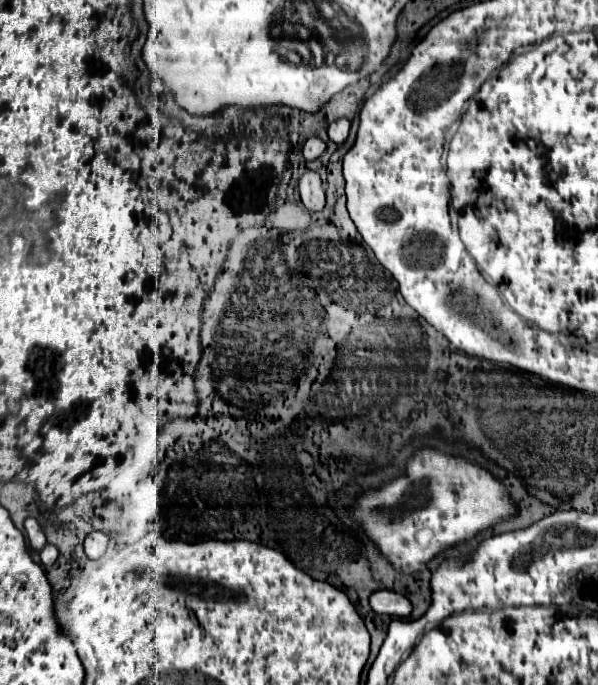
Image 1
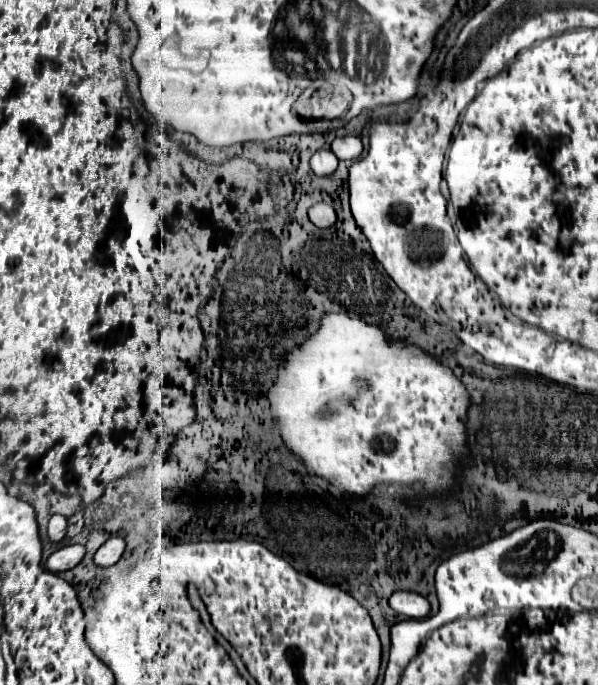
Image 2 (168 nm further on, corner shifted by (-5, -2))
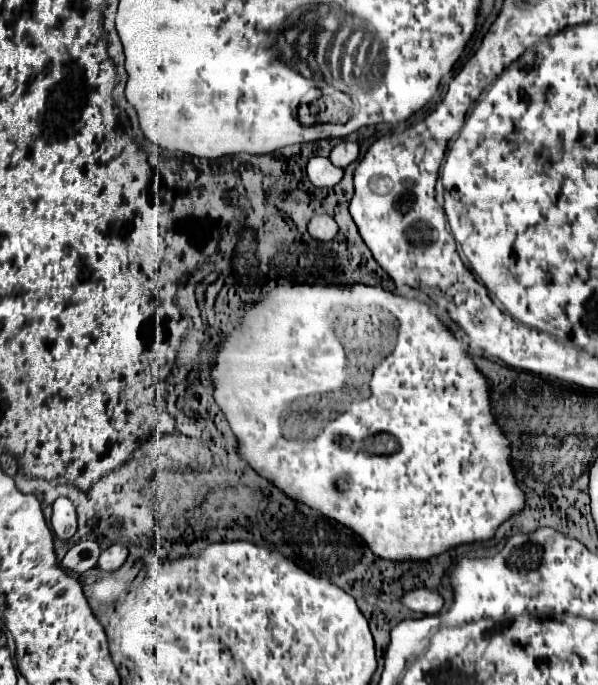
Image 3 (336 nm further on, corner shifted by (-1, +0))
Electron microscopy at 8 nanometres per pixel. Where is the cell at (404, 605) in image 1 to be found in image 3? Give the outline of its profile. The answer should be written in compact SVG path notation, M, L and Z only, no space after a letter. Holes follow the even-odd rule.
M414 589L406 593L402 601L408 609L422 613L422 615L436 615L444 605L444 597L430 589Z

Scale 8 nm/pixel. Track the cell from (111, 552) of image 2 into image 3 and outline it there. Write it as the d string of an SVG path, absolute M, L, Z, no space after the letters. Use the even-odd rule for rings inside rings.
M112 545L102 551L98 567L102 571L118 571L126 563L126 557L128 557L128 549L124 545Z

